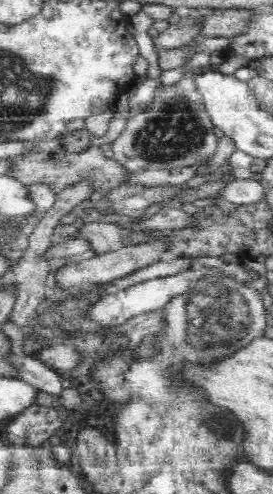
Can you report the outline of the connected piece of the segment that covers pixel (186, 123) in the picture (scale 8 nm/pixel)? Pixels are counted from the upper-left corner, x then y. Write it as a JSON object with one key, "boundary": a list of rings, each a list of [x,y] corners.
{"boundary":[[[188,72],[176,83],[162,84],[154,97],[150,103],[140,107],[139,113],[136,111],[135,116],[128,117],[123,132],[110,145],[114,159],[138,174],[147,170],[198,165],[206,155],[215,154],[216,125],[206,110],[196,75]]]}

